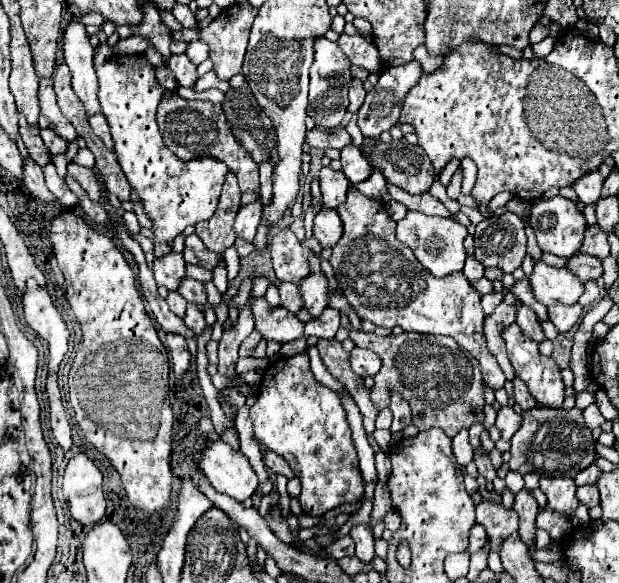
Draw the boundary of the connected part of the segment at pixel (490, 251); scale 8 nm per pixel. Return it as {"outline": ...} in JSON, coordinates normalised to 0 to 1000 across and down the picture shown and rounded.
{"outline":[[[827,364],[801,367],[795,374],[779,377],[766,398],[766,436],[769,436],[772,449],[779,449],[785,460],[808,460],[808,463],[827,470],[850,439],[847,381]]]}

